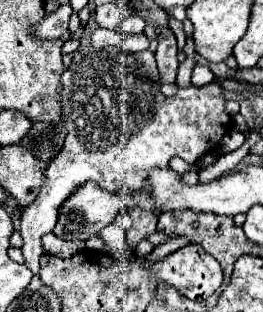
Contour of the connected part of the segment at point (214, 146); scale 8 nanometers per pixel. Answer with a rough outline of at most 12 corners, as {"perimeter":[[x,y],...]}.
{"perimeter":[[80,48],[64,148],[22,210],[24,264],[86,182],[146,192],[152,168],[220,148],[222,86],[166,98],[150,50]]}

